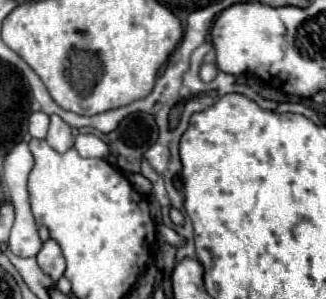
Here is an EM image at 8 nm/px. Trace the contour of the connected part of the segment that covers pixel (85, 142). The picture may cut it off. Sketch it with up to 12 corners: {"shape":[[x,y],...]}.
{"shape":[[77,135],[73,145],[81,157],[109,157],[99,137]]}

